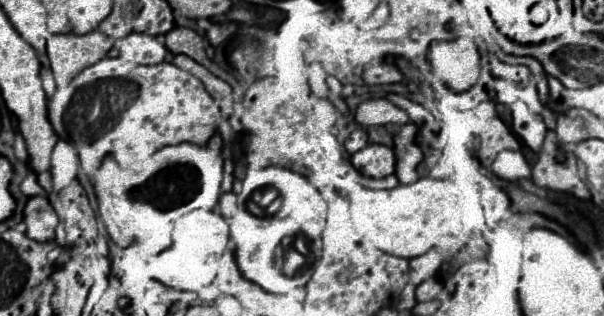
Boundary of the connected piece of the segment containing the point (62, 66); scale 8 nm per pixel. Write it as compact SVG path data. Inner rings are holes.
M100 30L88 34L48 34L46 50L58 88L68 86L78 72L102 60L112 44L114 40Z

